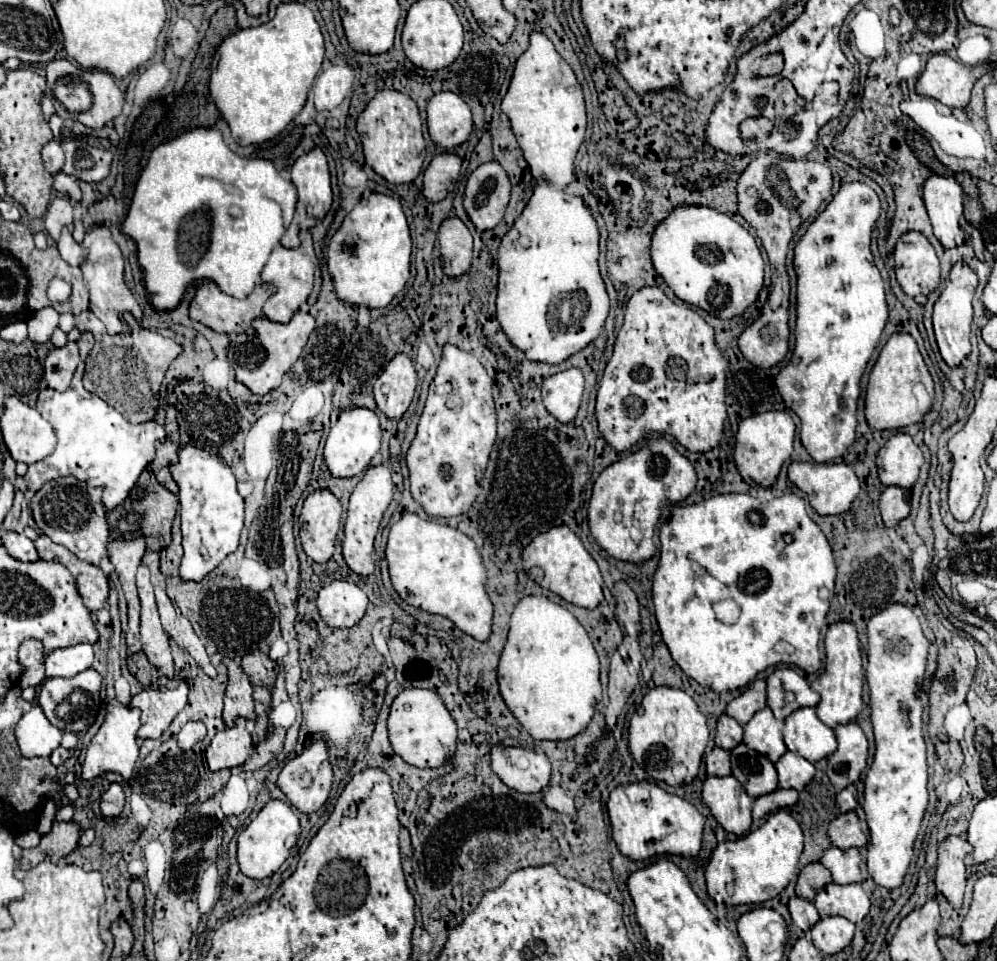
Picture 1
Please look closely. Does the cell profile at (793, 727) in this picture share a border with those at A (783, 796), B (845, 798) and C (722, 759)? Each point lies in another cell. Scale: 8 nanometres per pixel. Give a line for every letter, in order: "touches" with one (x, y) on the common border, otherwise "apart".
A: apart
B: apart
C: apart

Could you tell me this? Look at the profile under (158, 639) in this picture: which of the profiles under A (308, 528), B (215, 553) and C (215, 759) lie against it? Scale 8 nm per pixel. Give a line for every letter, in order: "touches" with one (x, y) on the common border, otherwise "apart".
A: apart
B: apart
C: apart

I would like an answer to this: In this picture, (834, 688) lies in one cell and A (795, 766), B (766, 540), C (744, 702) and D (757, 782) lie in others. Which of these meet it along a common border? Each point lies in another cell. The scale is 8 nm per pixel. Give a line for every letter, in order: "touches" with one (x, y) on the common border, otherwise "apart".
A: apart
B: touches (823, 661)
C: apart
D: apart

